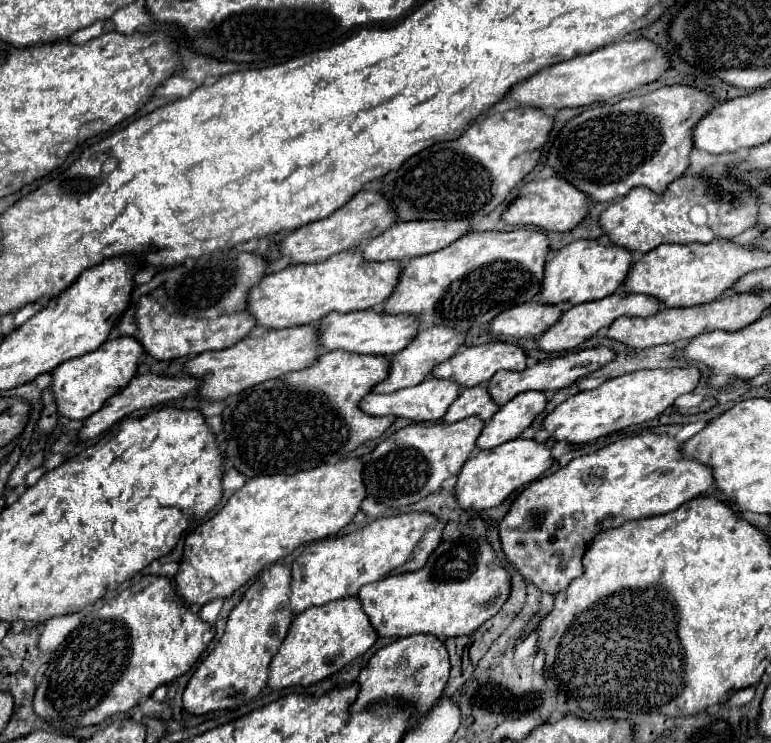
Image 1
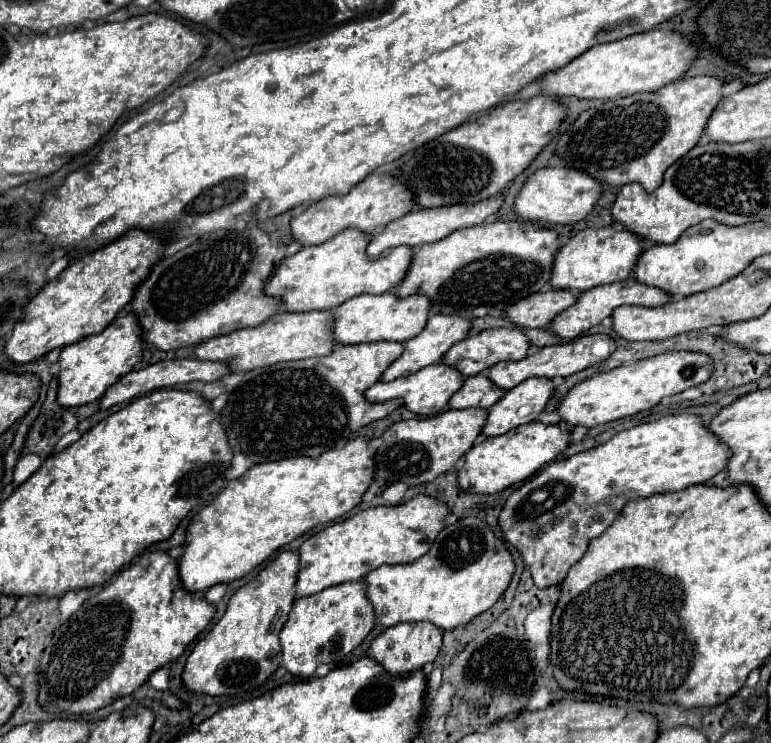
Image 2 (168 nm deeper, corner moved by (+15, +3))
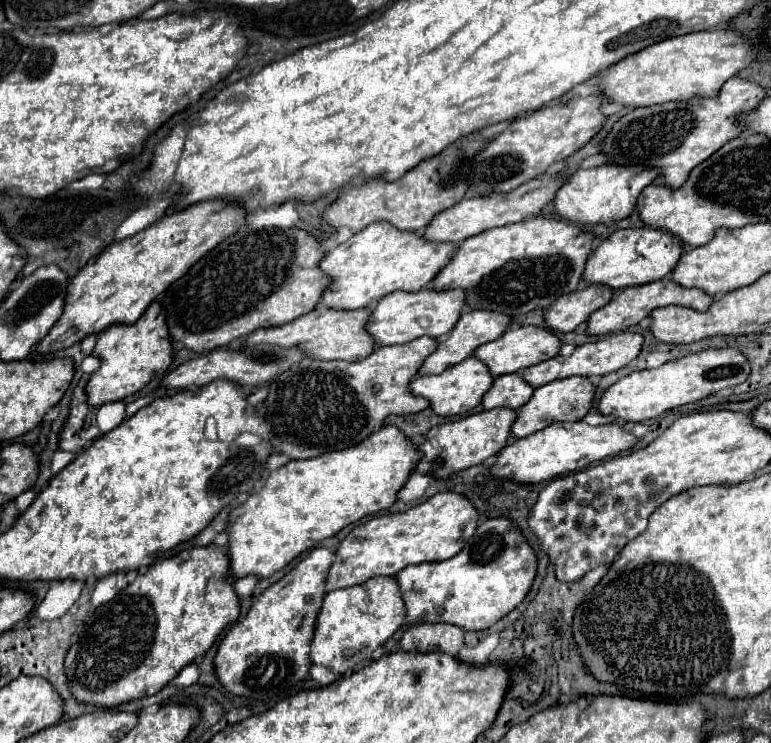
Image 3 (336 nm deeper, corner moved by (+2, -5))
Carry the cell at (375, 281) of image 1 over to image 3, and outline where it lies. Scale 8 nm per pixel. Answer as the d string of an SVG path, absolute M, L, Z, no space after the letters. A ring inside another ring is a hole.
M376 222L356 232L350 240L336 246L320 260L320 270L330 278L320 302L334 310L358 310L372 306L374 300L396 290L418 292L426 288L438 270L450 260L454 246L426 240L424 244L414 244L414 238L420 238L420 234L400 232L388 222Z

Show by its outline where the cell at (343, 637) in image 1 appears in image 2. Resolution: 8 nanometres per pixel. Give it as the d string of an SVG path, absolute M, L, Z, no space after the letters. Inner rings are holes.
M347 582L329 586L317 594L297 598L289 620L281 632L283 658L281 666L299 678L315 676L319 664L341 662L353 648L357 648L375 626L375 610L367 598L367 582Z

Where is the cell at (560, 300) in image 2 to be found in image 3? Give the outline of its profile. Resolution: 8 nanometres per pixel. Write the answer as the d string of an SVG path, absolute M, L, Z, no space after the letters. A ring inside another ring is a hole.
M586 286L584 290L558 298L558 302L544 312L544 322L556 334L572 332L576 326L586 322L594 310L608 304L610 298L612 292L606 286Z

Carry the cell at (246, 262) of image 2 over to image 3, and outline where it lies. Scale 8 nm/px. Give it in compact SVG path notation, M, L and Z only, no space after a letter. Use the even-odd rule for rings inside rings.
M240 228L236 234L228 236L222 244L200 258L180 280L176 280L162 298L162 308L166 314L172 344L182 344L192 352L212 352L216 348L228 346L252 334L258 328L284 326L304 314L308 314L326 290L326 276L318 270L322 258L320 242L304 230L298 228L264 228L250 230Z

